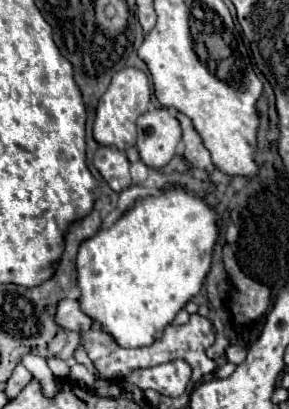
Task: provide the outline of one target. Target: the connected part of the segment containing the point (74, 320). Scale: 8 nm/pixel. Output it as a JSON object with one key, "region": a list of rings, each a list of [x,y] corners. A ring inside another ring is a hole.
{"region":[[[64,299],[60,301],[56,309],[56,321],[60,321],[60,327],[70,331],[88,331],[92,327],[92,319],[80,309],[78,301]]]}

